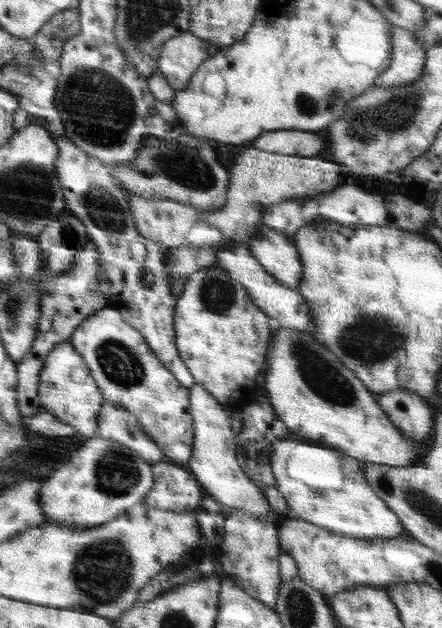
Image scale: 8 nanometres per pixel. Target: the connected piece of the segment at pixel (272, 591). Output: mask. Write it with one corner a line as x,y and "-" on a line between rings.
230,510
224,523
224,538
216,546
218,559
228,575
250,597
268,607
274,607
280,587
279,553
280,534
277,521
264,516
256,517
246,511

